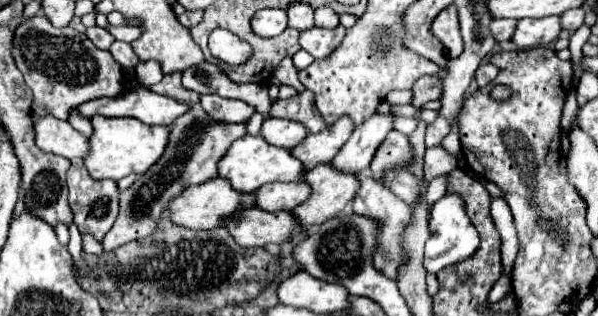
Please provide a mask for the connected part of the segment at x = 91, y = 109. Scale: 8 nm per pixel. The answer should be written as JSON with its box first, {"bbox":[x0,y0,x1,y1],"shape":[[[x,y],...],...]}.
{"bbox":[77,88,189,124],"shape":[[[133,88],[129,94],[121,98],[99,98],[77,106],[77,114],[83,118],[93,116],[131,116],[145,124],[173,124],[175,118],[189,109],[187,104],[181,104],[173,98],[155,94],[147,88]]]}

